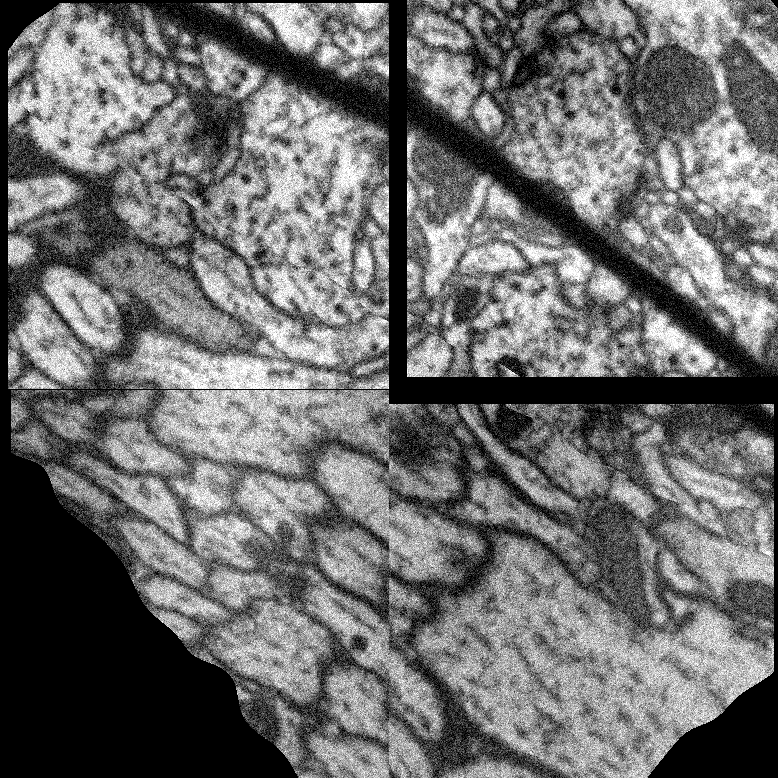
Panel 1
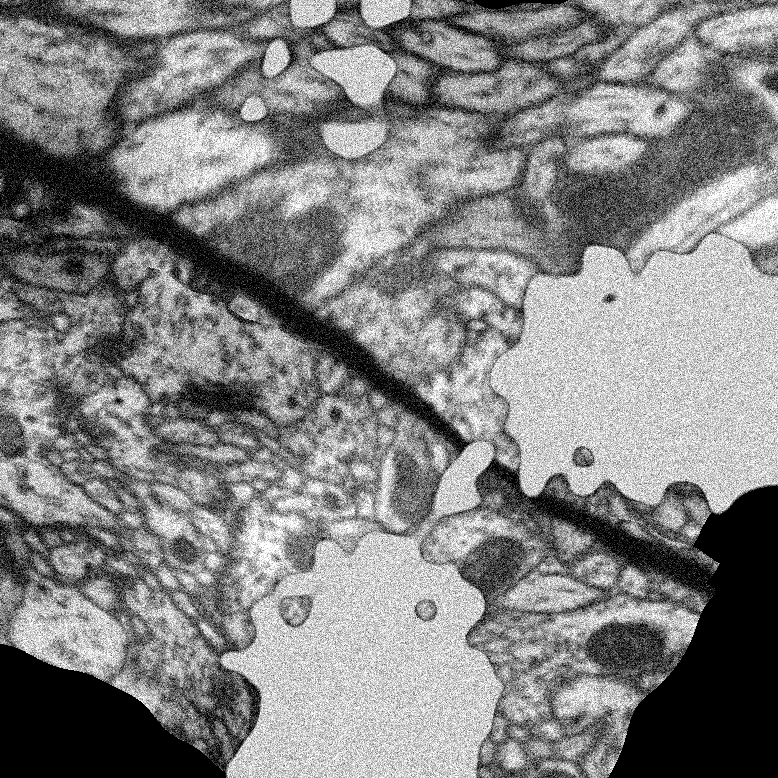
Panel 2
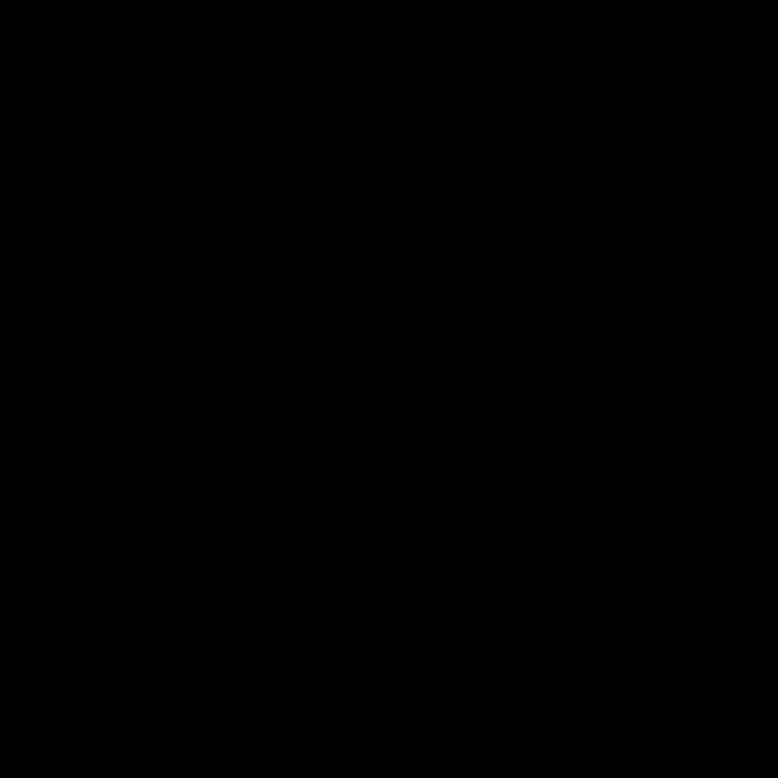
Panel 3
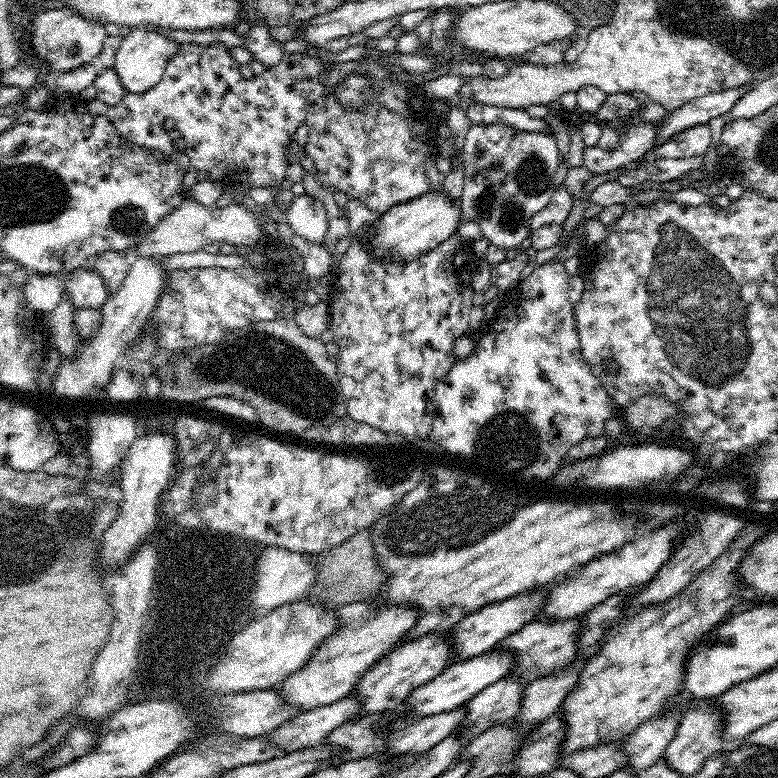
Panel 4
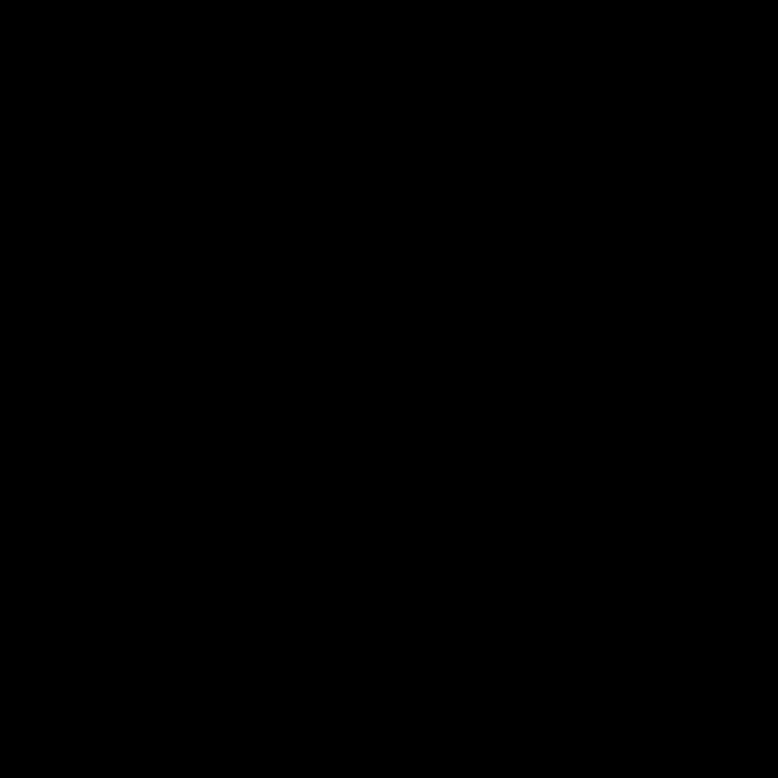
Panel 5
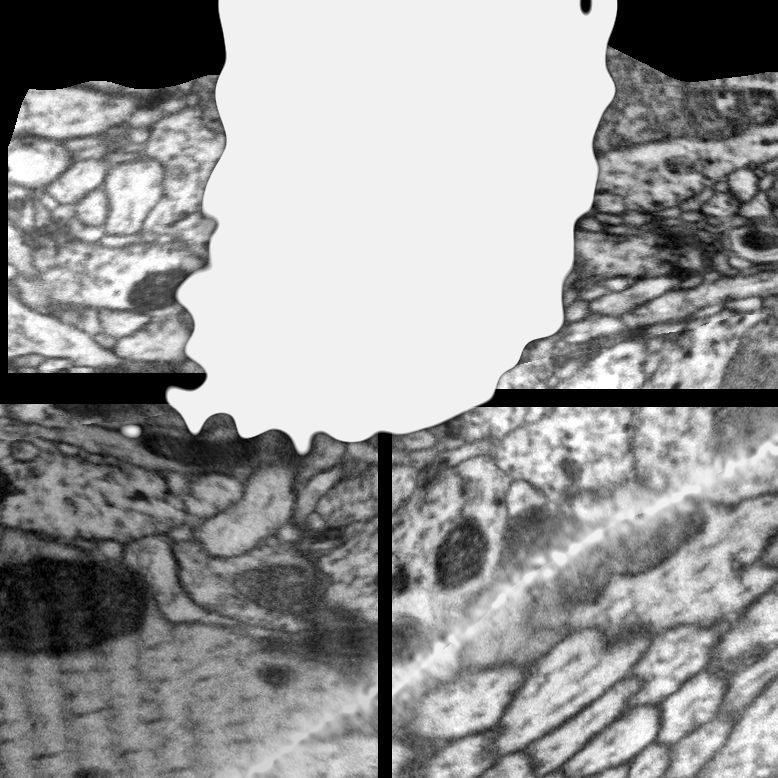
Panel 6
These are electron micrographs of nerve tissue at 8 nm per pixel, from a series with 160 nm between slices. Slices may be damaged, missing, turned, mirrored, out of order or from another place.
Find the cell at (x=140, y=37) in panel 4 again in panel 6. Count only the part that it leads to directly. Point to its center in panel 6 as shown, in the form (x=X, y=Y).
(x=133, y=184)

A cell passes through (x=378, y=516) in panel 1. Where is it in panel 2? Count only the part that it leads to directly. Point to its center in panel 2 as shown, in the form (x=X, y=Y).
(x=156, y=167)

